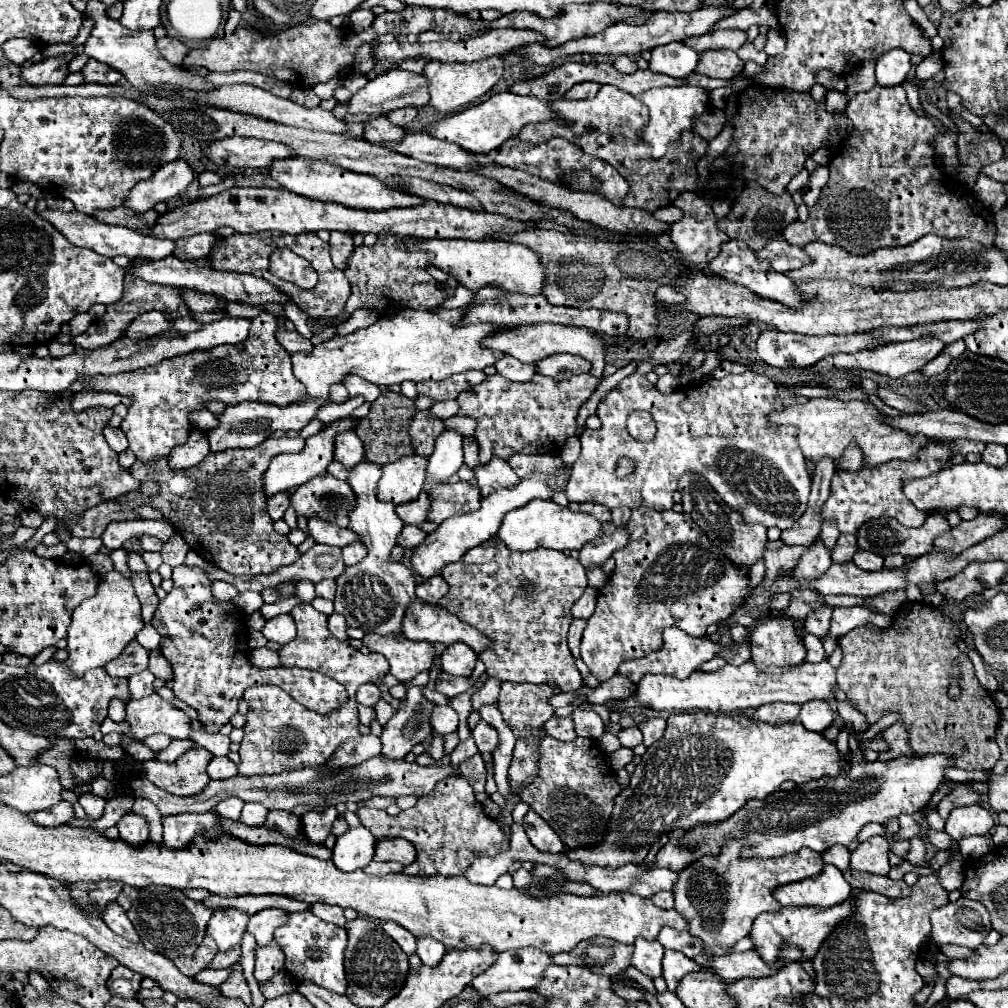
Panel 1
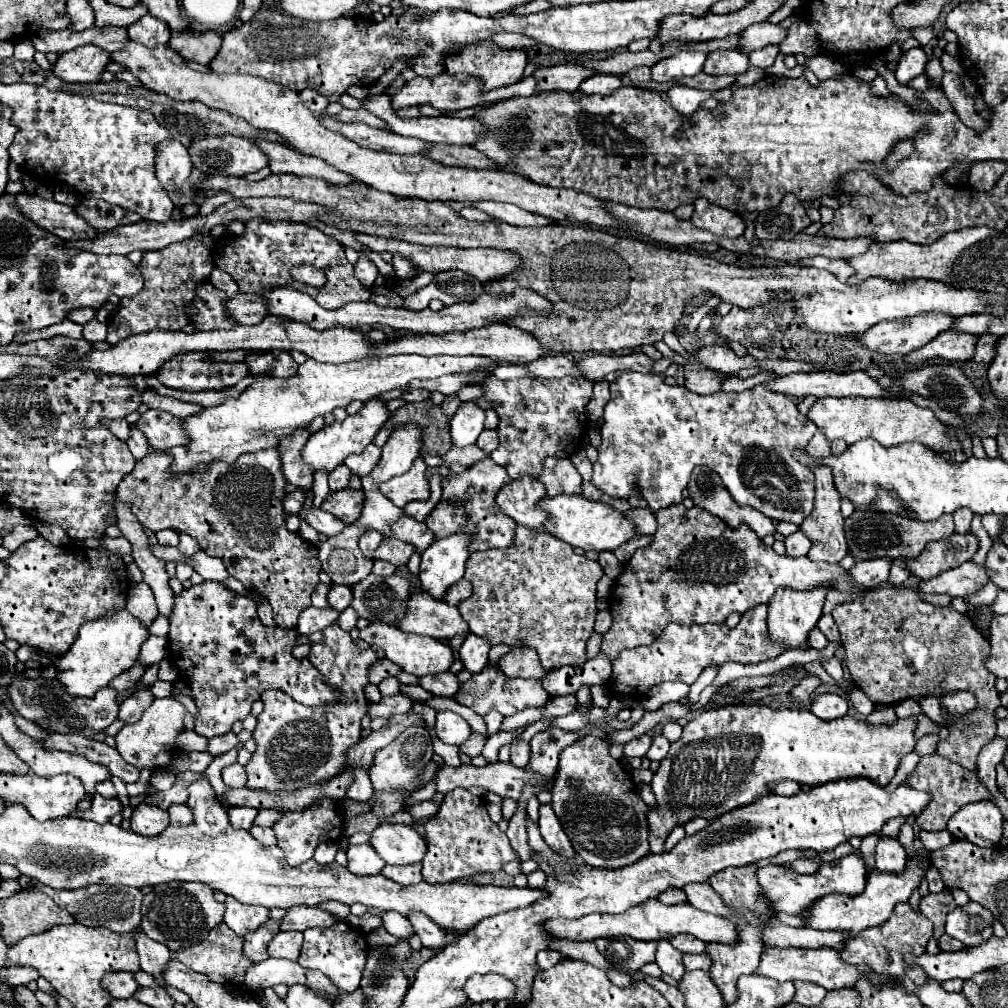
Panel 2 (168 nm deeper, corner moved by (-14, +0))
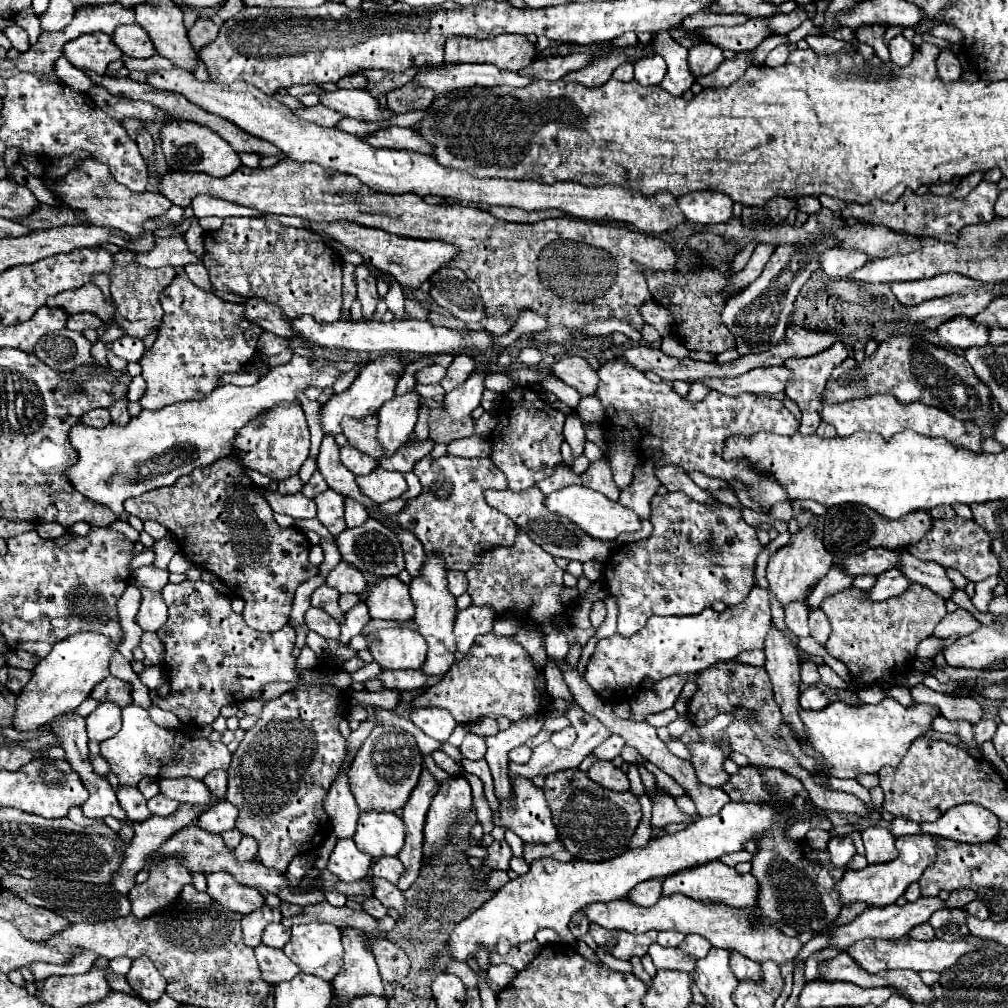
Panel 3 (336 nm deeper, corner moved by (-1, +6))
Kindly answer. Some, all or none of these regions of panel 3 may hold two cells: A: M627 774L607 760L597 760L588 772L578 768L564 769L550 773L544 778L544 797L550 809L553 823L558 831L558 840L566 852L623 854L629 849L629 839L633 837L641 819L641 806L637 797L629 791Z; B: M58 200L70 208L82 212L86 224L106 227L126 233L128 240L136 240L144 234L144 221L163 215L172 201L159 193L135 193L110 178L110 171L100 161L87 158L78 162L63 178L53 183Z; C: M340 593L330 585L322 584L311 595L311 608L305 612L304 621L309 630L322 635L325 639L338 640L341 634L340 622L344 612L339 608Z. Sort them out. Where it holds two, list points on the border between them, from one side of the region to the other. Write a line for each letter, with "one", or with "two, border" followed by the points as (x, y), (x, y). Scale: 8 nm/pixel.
A: two, border (588, 772), (588, 775), (593, 780), (608, 788), (628, 791)
B: one
C: two, border (312, 606), (323, 608), (339, 622)

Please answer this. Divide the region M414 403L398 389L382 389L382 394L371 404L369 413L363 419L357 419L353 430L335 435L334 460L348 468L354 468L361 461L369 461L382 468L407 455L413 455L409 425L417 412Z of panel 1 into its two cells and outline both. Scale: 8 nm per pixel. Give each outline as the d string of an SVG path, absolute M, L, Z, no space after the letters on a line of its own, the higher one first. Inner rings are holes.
M382 389L382 394L371 404L369 413L363 419L357 419L356 426L353 427L364 445L363 461L382 468L388 463L414 454L409 436L409 425L417 412L414 403L414 400L405 397L398 389Z
M347 430L335 435L334 460L348 468L354 468L364 458L364 445L356 432Z

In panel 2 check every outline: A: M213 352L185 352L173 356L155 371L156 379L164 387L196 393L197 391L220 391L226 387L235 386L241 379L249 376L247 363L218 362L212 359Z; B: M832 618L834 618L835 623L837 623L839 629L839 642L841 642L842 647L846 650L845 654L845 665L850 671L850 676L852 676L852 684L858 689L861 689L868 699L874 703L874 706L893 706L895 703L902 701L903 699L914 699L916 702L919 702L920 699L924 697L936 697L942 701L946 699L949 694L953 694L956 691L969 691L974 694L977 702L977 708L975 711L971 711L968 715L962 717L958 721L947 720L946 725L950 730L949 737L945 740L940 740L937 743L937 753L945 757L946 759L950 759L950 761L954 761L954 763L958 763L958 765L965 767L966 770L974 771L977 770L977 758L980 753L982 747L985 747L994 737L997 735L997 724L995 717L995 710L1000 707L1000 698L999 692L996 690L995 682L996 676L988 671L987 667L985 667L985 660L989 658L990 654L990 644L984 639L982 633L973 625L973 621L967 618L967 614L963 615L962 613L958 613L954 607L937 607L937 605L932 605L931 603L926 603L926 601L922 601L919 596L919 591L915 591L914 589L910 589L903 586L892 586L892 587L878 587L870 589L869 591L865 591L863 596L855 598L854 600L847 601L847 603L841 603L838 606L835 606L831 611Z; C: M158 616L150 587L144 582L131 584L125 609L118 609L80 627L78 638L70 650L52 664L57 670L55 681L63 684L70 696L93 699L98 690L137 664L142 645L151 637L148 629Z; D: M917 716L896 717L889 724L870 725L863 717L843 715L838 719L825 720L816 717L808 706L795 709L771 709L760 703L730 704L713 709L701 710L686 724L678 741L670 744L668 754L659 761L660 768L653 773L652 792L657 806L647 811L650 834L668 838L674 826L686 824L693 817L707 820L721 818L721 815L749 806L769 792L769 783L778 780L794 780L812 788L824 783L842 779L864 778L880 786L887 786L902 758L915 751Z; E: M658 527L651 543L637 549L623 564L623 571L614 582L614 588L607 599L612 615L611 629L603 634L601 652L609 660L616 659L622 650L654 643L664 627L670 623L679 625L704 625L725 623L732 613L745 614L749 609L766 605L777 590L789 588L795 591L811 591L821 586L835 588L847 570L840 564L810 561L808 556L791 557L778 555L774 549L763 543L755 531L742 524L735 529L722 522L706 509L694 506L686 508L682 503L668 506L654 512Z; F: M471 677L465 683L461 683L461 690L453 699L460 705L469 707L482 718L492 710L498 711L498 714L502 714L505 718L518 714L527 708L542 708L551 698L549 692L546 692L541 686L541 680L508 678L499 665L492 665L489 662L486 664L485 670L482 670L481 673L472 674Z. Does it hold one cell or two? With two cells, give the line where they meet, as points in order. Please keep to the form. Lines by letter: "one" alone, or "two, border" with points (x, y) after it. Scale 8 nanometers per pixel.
A: one
B: one
C: two, border (125, 609), (137, 618), (148, 628)
D: one
E: one
F: one

